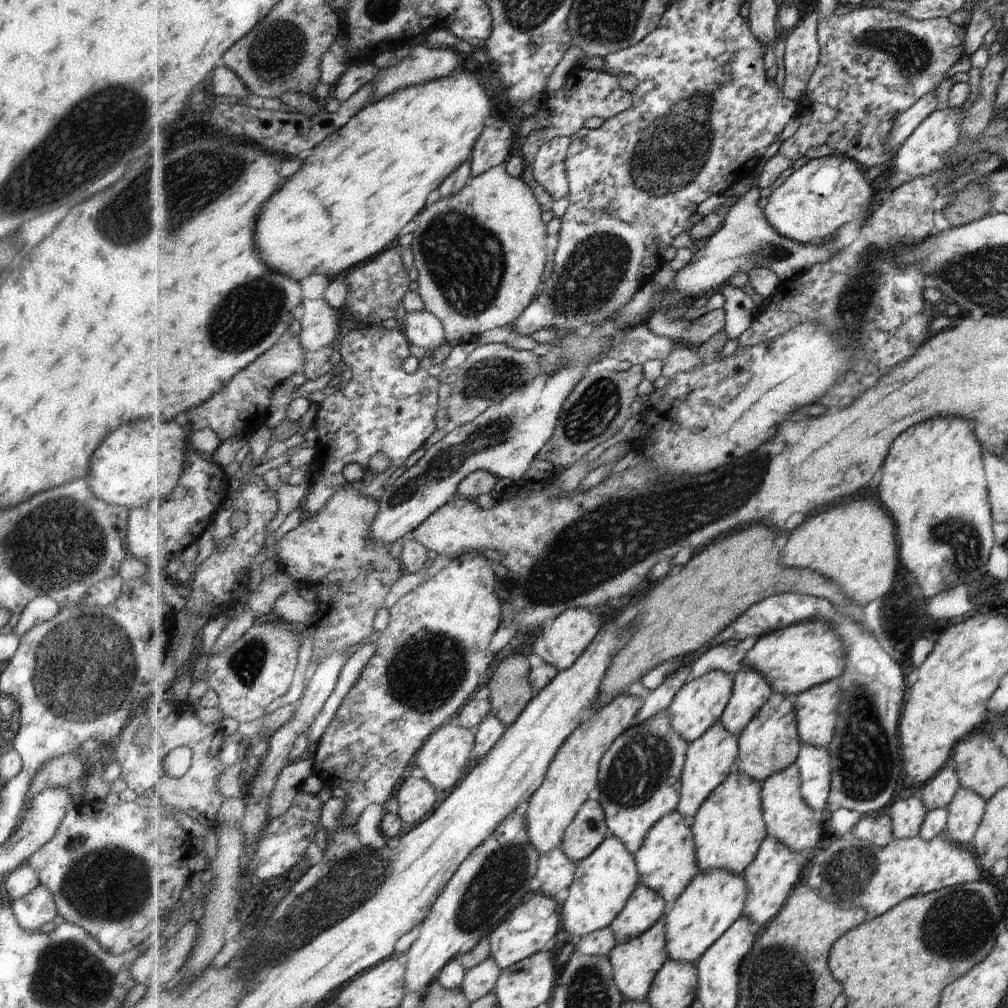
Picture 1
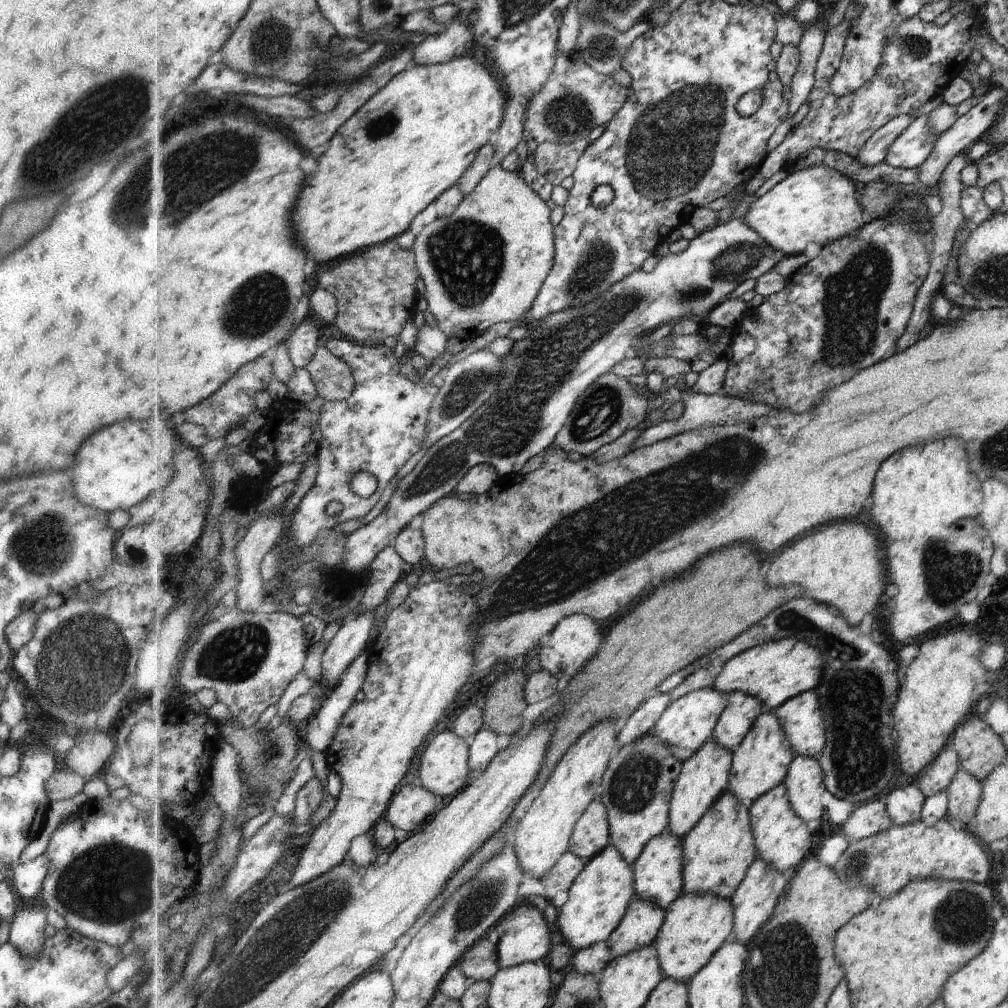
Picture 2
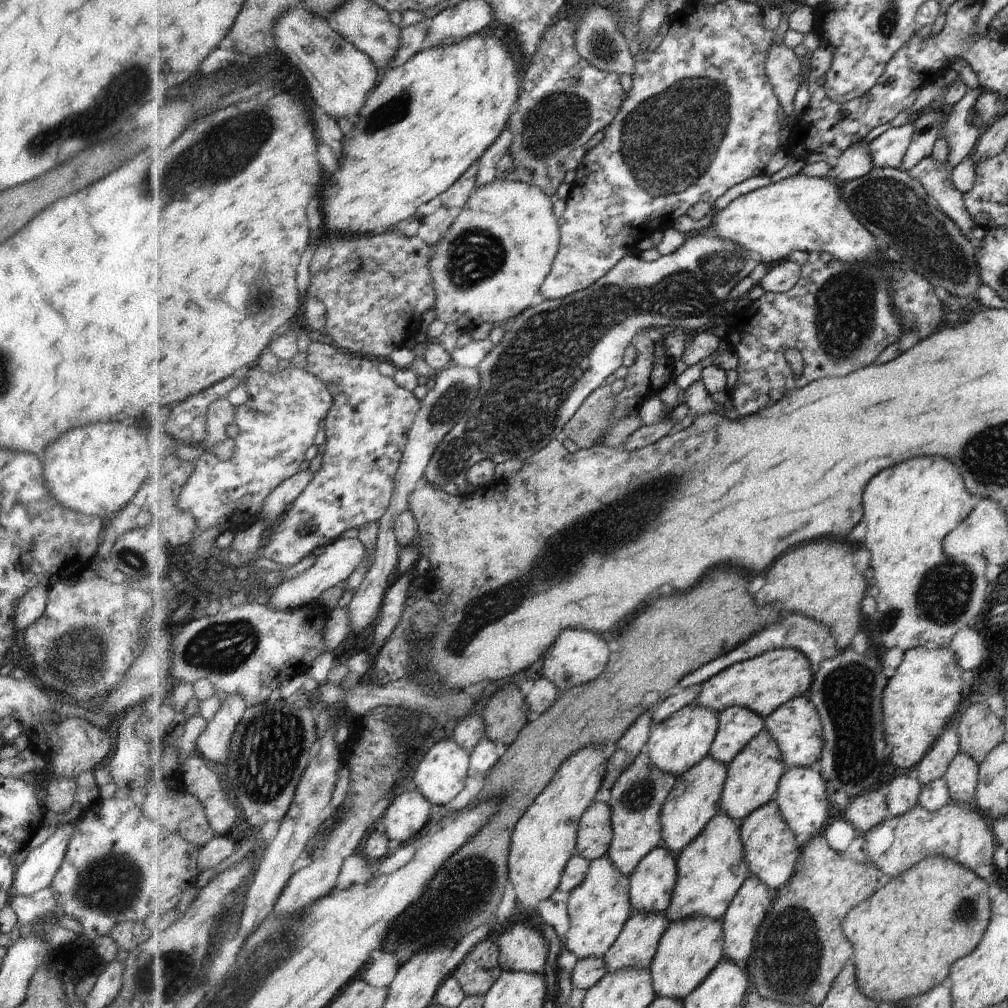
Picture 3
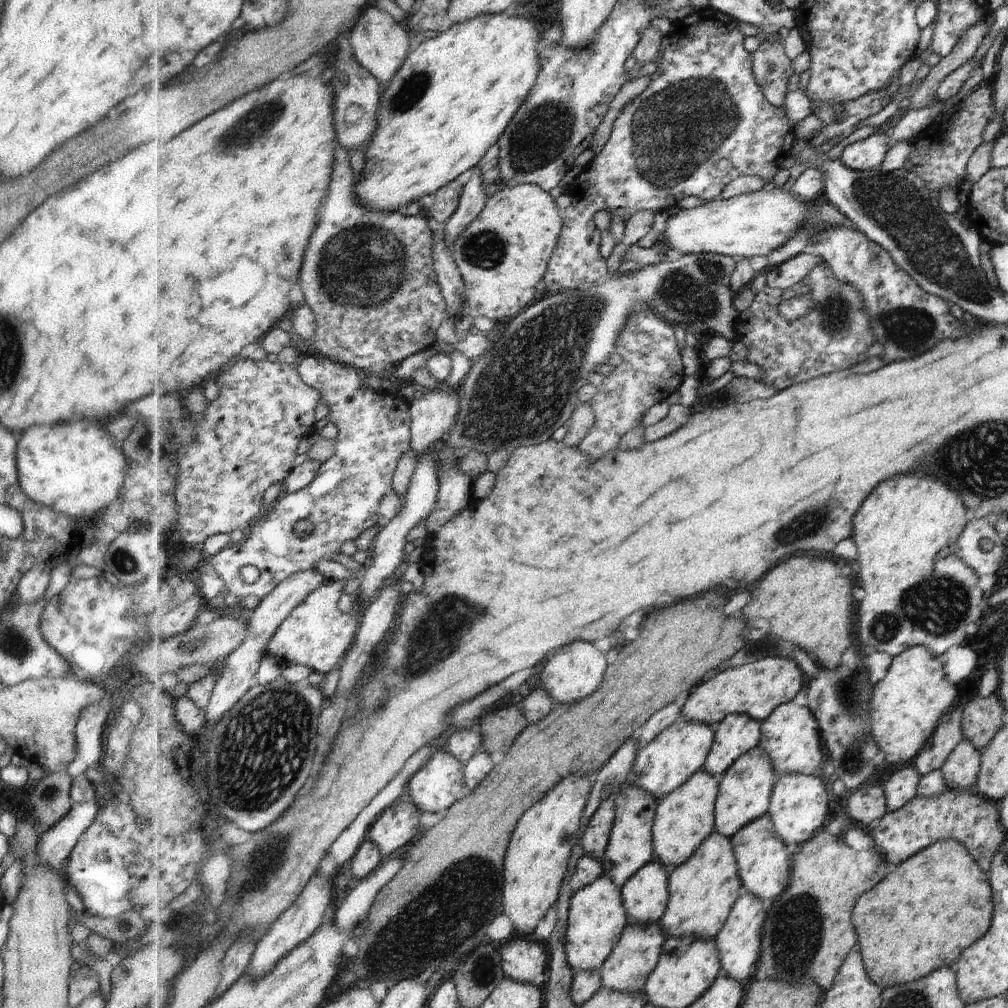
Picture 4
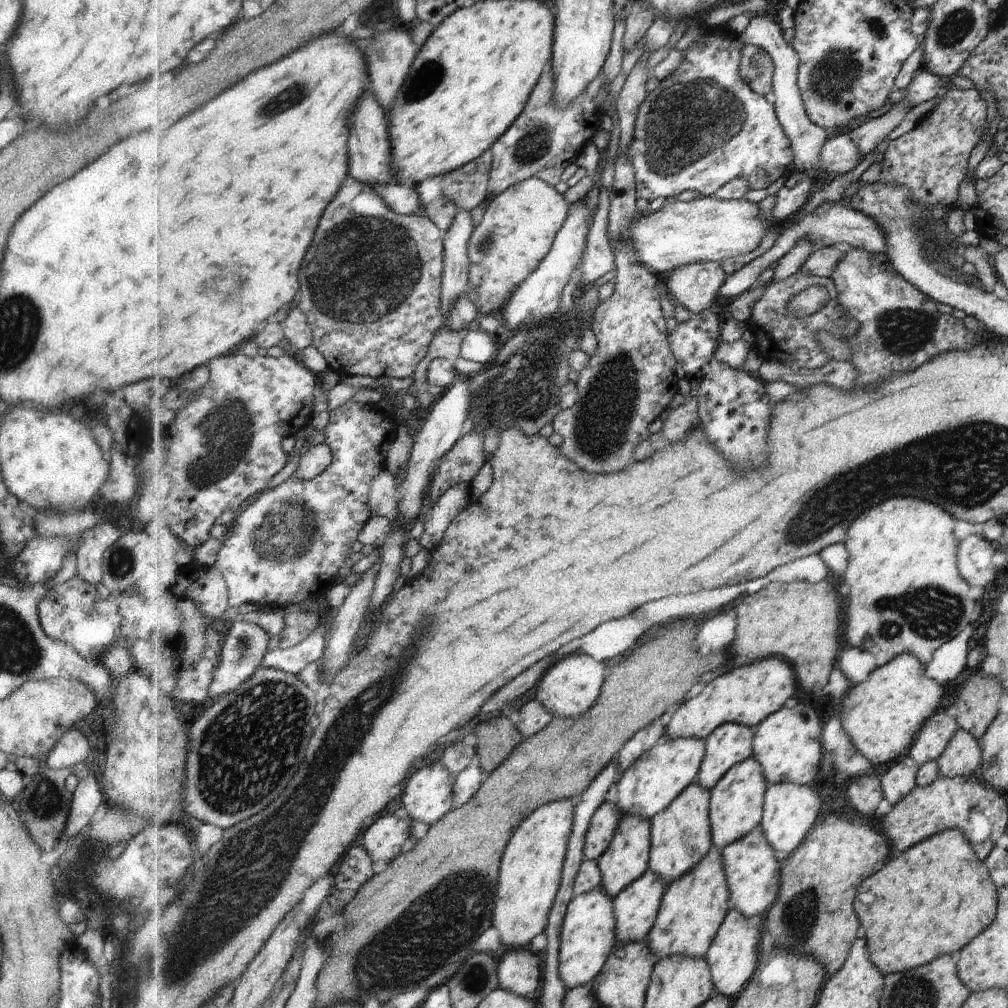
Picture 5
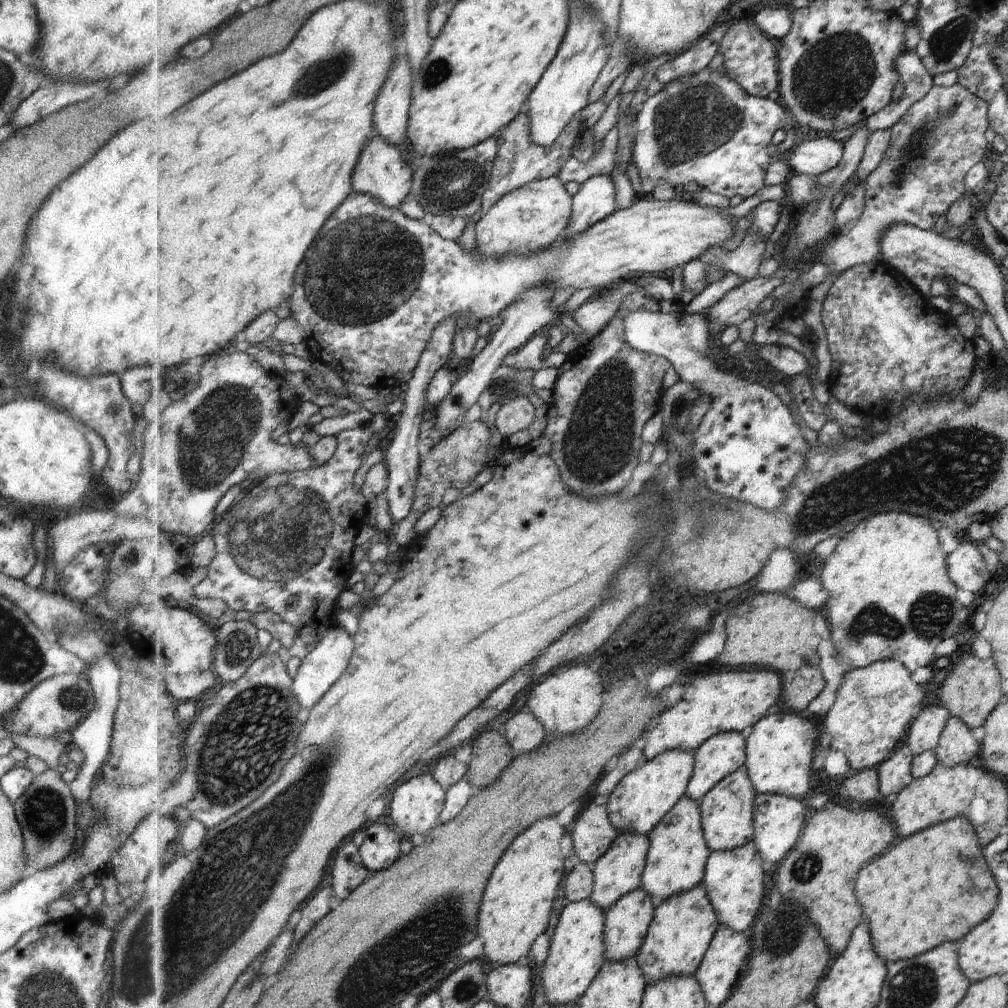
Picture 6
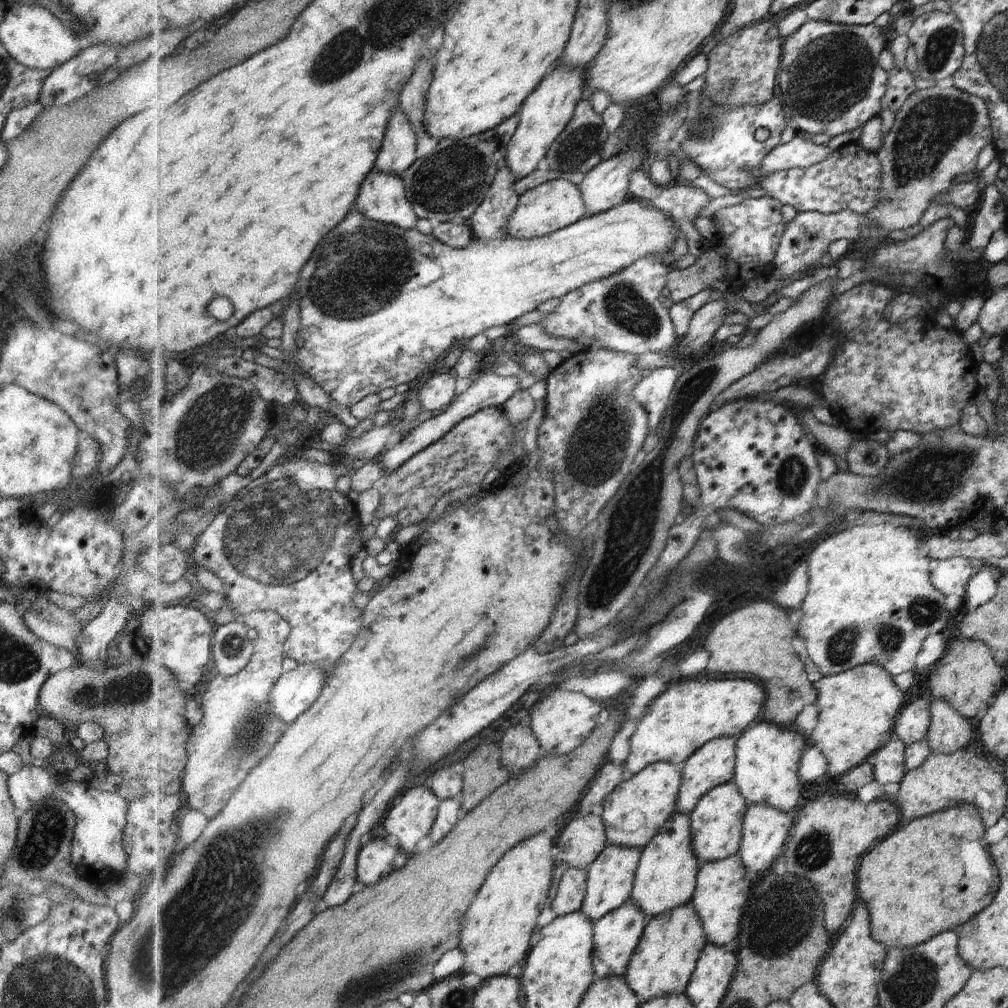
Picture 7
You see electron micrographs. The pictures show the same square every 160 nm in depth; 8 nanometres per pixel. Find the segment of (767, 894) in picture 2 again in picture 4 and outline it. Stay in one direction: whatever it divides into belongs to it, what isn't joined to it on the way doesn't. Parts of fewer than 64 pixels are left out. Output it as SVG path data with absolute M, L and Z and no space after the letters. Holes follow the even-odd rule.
M746 891L735 903L734 910L731 911L730 918L726 920L722 931L715 936L722 962L722 973L745 986L753 980L757 972L757 962L760 962L761 958L763 924L766 924L768 915L761 901L758 896Z

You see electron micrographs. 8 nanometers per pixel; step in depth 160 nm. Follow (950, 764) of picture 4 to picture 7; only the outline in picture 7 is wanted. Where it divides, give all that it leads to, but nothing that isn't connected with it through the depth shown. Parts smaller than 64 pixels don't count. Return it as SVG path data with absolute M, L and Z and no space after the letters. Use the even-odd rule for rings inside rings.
M936 700L931 712L928 741L933 752L948 755L965 749L971 740L967 719L943 700Z

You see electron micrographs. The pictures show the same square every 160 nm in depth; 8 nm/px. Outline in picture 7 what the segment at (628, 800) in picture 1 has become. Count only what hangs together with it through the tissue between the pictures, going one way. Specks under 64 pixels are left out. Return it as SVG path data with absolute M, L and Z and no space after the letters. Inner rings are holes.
M608 844L606 850L587 868L588 893L581 911L593 922L597 922L627 903L633 896L634 882L641 862L642 850L639 847Z

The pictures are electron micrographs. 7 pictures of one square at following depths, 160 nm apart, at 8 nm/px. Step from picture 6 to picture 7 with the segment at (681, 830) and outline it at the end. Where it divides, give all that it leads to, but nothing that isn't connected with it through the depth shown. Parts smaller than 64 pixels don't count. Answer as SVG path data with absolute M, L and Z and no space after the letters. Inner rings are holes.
M675 811L665 826L642 850L642 862L639 865L632 900L647 916L647 920L663 914L665 911L691 903L698 887L698 874L703 865L694 851L694 832L691 828L690 814Z

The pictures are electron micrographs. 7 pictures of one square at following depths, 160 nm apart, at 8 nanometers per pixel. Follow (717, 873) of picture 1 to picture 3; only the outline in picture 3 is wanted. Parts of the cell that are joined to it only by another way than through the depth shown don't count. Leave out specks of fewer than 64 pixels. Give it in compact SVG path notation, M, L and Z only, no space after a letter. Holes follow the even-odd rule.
M687 917L671 922L660 940L657 954L653 959L652 972L654 987L659 995L684 1000L710 975L710 972L725 958L726 938L723 919L713 917Z

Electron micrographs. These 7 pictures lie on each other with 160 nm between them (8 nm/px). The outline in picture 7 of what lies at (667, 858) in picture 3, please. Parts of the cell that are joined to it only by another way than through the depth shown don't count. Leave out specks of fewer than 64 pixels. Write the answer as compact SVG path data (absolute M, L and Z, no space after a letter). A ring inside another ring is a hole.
M632 899L594 924L594 971L596 978L625 976L647 926L647 916Z

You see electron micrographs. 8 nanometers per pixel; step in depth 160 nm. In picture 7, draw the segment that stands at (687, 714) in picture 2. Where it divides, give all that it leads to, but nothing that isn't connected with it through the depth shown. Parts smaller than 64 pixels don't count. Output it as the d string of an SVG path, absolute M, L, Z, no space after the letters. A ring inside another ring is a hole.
M669 761L650 764L637 774L627 777L602 802L602 819L606 824L609 844L639 847L643 850L678 810L678 798L683 782L682 771Z

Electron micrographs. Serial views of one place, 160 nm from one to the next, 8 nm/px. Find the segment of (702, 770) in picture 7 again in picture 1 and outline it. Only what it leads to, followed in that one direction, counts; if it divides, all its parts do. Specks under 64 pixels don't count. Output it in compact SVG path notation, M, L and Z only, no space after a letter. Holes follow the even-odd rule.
M744 667L734 677L734 696L719 720L735 737L740 738L747 726L771 699L774 688L754 667Z

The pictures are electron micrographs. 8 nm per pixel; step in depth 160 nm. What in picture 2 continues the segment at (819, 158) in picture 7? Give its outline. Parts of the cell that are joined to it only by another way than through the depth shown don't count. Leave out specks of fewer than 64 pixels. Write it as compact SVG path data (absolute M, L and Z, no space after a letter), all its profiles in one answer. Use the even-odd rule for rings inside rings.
M929 114L919 116L901 136L889 146L885 162L901 169L920 168L931 156L939 136L931 132Z

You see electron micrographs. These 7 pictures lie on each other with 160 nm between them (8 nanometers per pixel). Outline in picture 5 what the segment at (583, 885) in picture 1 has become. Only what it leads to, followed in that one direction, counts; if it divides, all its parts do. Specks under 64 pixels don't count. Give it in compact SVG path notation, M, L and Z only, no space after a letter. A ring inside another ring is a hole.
M603 888L574 897L564 918L560 940L560 975L568 990L595 982L618 942L617 928L614 898Z

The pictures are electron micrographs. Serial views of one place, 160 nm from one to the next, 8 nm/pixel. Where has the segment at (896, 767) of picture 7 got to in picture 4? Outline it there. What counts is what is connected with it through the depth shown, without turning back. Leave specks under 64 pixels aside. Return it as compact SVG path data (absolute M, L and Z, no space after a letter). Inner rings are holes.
M912 764L893 772L883 784L889 811L898 811L918 795L918 784L922 779Z

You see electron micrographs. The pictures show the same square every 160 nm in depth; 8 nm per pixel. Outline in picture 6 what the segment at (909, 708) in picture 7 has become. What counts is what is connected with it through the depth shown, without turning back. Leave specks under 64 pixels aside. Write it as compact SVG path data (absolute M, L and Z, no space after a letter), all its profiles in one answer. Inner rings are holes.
M929 705L912 720L904 742L915 757L927 751L934 751L939 746L944 724L949 717L945 707Z

